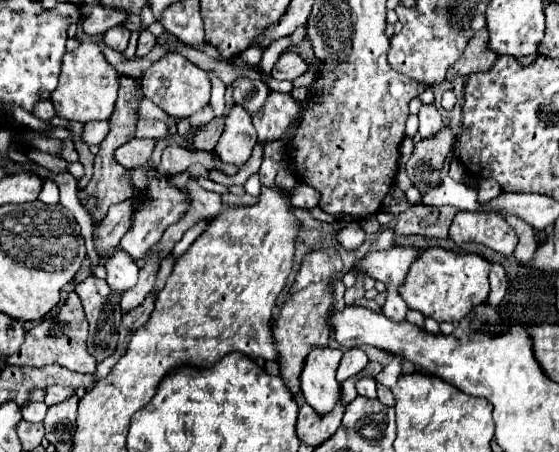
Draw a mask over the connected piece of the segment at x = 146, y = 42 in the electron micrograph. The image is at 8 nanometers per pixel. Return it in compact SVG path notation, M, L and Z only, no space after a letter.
M146 29L140 33L140 39L138 39L138 49L136 49L136 57L144 57L152 51L152 47L156 45L156 37Z

